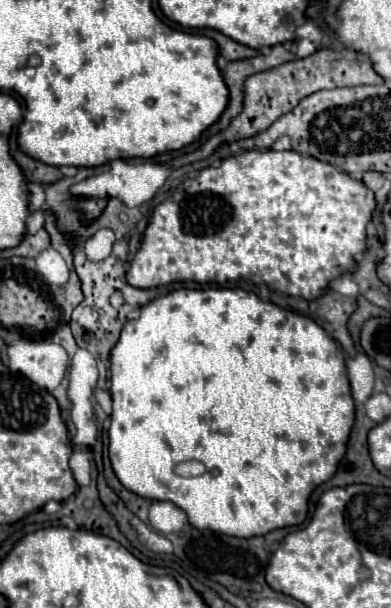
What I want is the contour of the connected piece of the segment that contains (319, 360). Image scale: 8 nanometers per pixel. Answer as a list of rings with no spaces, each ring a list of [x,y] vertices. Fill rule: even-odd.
[[[176,289],[164,297],[158,297],[154,301],[150,301],[148,305],[142,307],[142,313],[138,319],[130,319],[124,329],[122,329],[122,335],[120,335],[120,341],[114,345],[112,353],[110,353],[110,395],[112,395],[112,415],[110,415],[110,429],[108,429],[108,435],[110,435],[110,461],[112,461],[112,469],[114,473],[118,475],[120,483],[138,493],[140,497],[148,497],[148,499],[158,499],[158,501],[172,501],[174,505],[178,505],[180,509],[186,511],[188,515],[188,521],[196,527],[196,529],[208,529],[208,531],[214,531],[214,533],[226,533],[226,535],[232,535],[232,537],[258,537],[258,535],[266,535],[270,531],[276,531],[276,529],[282,529],[282,527],[292,527],[292,525],[300,525],[306,521],[308,517],[308,501],[310,501],[310,493],[326,483],[328,479],[334,477],[336,469],[338,469],[338,463],[340,459],[344,457],[346,453],[346,445],[348,445],[348,435],[350,435],[350,429],[354,425],[354,399],[352,399],[352,393],[350,393],[350,381],[348,381],[348,373],[346,373],[346,357],[344,353],[338,349],[336,341],[318,325],[314,323],[310,317],[304,317],[304,315],[298,315],[298,313],[292,313],[292,311],[286,311],[286,309],[280,309],[278,305],[274,303],[264,303],[260,301],[254,293],[248,293],[244,289],[206,289],[206,291],[196,291],[196,289]],[[190,459],[196,459],[196,461],[202,461],[206,465],[206,473],[200,475],[200,477],[180,477],[174,473],[174,467],[178,463],[184,463],[184,461],[190,461]]]

